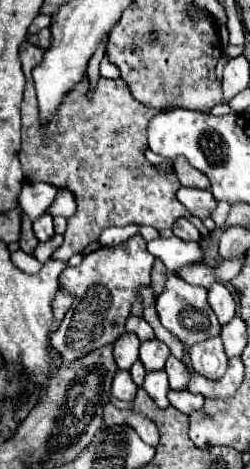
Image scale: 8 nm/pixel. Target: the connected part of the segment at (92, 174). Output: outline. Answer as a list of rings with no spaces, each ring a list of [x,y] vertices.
[[[24,41],[20,45],[22,71],[26,75],[26,91],[24,91],[24,99],[22,99],[22,147],[20,147],[18,157],[22,163],[24,179],[44,181],[56,189],[66,189],[76,199],[78,209],[68,219],[64,243],[60,245],[60,249],[56,249],[52,253],[52,259],[68,261],[72,255],[80,253],[86,245],[90,245],[92,241],[98,241],[100,233],[112,225],[126,227],[130,223],[136,223],[136,225],[150,225],[150,227],[162,231],[162,229],[172,227],[176,219],[186,217],[188,221],[192,221],[196,225],[196,229],[202,235],[208,235],[210,231],[202,225],[202,221],[196,219],[194,215],[190,215],[190,211],[178,199],[174,199],[176,187],[180,187],[174,171],[156,169],[152,163],[146,161],[146,157],[142,153],[142,149],[146,147],[146,125],[152,119],[152,115],[156,115],[160,111],[152,111],[152,107],[144,107],[136,99],[132,99],[132,95],[128,95],[128,87],[124,87],[124,83],[120,83],[120,79],[102,79],[100,77],[98,87],[94,91],[94,99],[86,97],[88,79],[84,79],[82,83],[78,83],[78,87],[74,87],[74,91],[70,91],[66,95],[66,99],[64,99],[62,107],[58,109],[56,117],[52,119],[52,123],[46,129],[40,125],[38,101],[36,101],[36,91],[34,91],[34,83],[32,83],[32,69],[40,63],[42,55],[44,55],[44,49],[30,45],[28,41]]]

